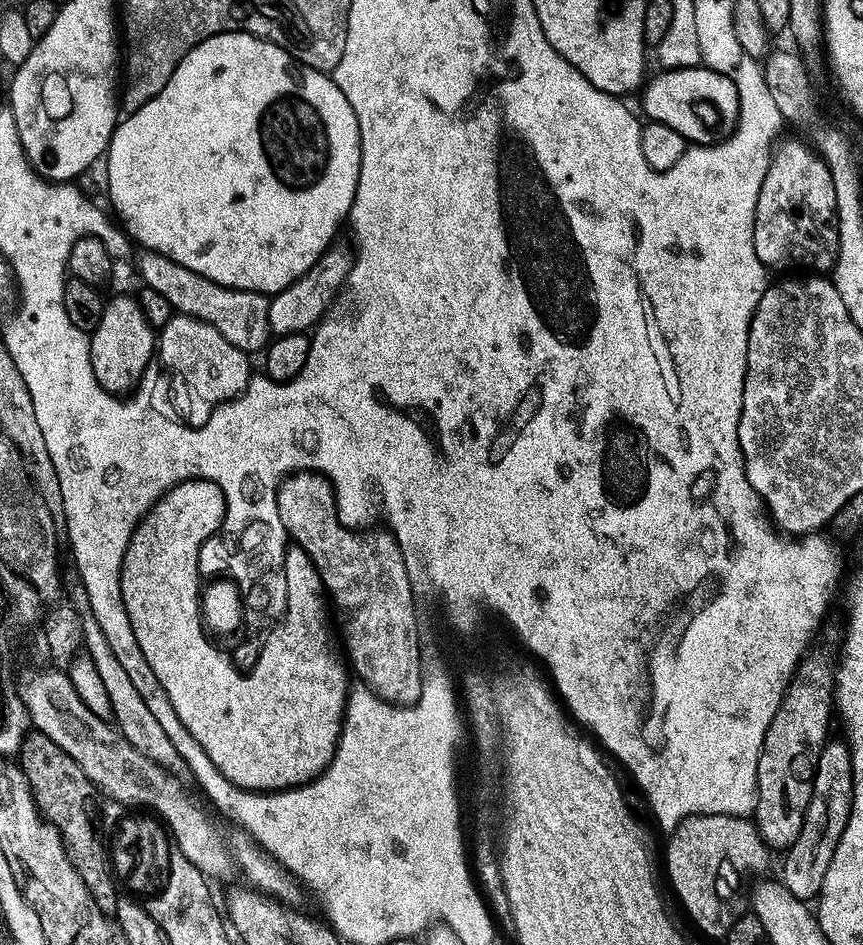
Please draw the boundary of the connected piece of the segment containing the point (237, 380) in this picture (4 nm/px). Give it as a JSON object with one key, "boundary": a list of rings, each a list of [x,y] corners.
{"boundary":[[[173,314],[170,322],[159,329],[158,356],[165,369],[173,368],[202,399],[211,402],[235,400],[250,379],[245,352],[228,342],[214,326],[193,316]]]}

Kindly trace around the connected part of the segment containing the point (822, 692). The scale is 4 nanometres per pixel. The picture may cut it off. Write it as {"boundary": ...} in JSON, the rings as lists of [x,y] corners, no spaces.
{"boundary":[[[812,650],[805,655],[796,665],[788,690],[764,735],[756,763],[754,823],[764,843],[772,850],[787,850],[798,838],[798,830],[802,830],[806,818],[818,758],[830,736],[828,719],[834,716],[836,673],[833,660],[833,653],[831,656],[828,652]]]}

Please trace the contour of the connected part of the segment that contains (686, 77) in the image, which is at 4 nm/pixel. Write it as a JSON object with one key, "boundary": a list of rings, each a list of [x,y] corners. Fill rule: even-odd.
{"boundary":[[[703,66],[669,68],[657,73],[642,88],[644,112],[651,123],[678,130],[678,134],[682,134],[682,138],[692,144],[719,144],[736,129],[740,103],[738,90],[730,78]]]}

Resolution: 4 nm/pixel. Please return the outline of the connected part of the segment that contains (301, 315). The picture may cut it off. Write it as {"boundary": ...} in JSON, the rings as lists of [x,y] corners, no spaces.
{"boundary":[[[341,242],[333,243],[332,247],[320,257],[320,261],[309,272],[302,274],[286,290],[275,293],[269,299],[267,320],[270,322],[272,336],[283,338],[293,334],[304,334],[315,329],[332,307],[338,293],[343,289],[352,269],[353,253]]]}

